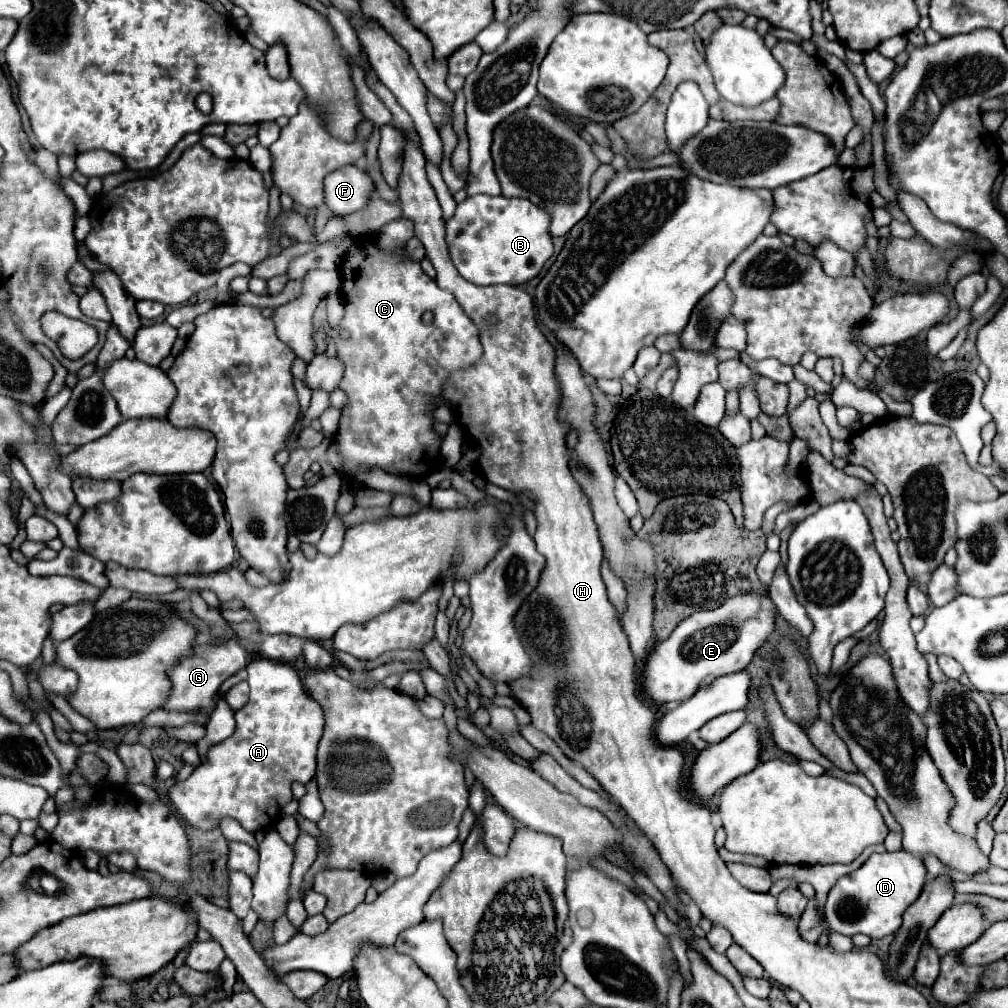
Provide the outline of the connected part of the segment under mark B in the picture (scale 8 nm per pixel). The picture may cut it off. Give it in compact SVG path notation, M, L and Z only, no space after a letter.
M476 194L458 204L456 214L446 224L448 254L460 272L472 284L524 284L540 274L552 256L552 236L548 234L550 216L524 198L504 198Z

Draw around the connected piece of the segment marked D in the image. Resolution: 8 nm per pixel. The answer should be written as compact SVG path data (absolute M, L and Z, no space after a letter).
M900 850L872 854L856 872L842 876L830 890L824 918L826 924L840 934L866 934L870 938L884 938L894 934L902 924L904 910L914 904L926 884L926 868L922 858Z

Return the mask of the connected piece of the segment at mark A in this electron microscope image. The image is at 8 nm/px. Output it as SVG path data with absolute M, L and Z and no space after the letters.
M254 658L246 670L250 700L234 712L234 734L210 746L194 772L168 792L174 810L200 830L214 830L222 818L232 818L252 834L266 832L276 826L282 808L292 800L292 784L308 784L316 772L316 746L324 728L324 712L306 694L296 670L268 658Z

